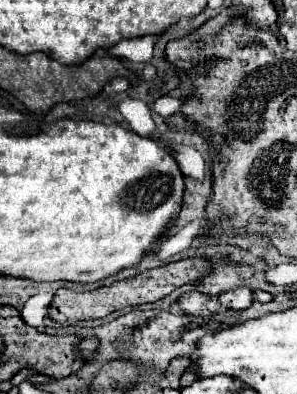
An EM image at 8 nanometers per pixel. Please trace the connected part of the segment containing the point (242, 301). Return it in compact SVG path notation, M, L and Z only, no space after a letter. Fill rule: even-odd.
M237 287L237 289L231 289L227 293L221 293L219 301L225 309L241 311L241 309L245 309L253 303L253 293L251 293L249 287Z

